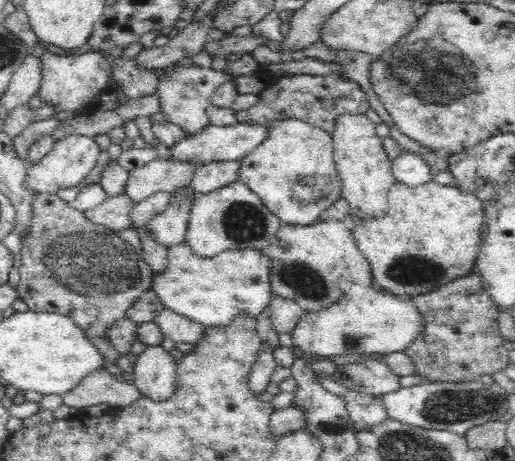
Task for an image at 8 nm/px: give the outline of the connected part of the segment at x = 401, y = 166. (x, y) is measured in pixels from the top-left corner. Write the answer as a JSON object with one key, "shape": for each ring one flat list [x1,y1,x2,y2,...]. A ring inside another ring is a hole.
{"shape":[[404,151,392,160,394,178,399,183,411,187,429,183,432,180,432,173,425,160,411,152]]}

